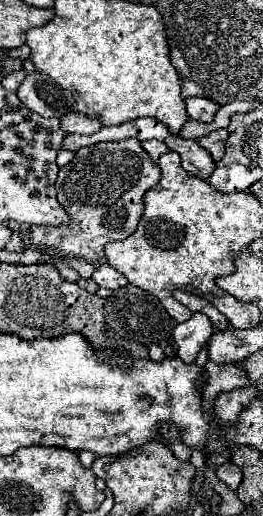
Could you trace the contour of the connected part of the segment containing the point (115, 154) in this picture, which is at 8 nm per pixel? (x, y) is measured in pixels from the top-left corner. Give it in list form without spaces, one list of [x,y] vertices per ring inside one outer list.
[[[137,139],[97,143],[83,147],[59,169],[59,205],[67,211],[69,223],[59,227],[33,225],[27,231],[31,249],[45,249],[57,255],[71,255],[99,265],[105,257],[105,243],[127,239],[145,209],[143,195],[159,183],[161,171],[145,153]]]

